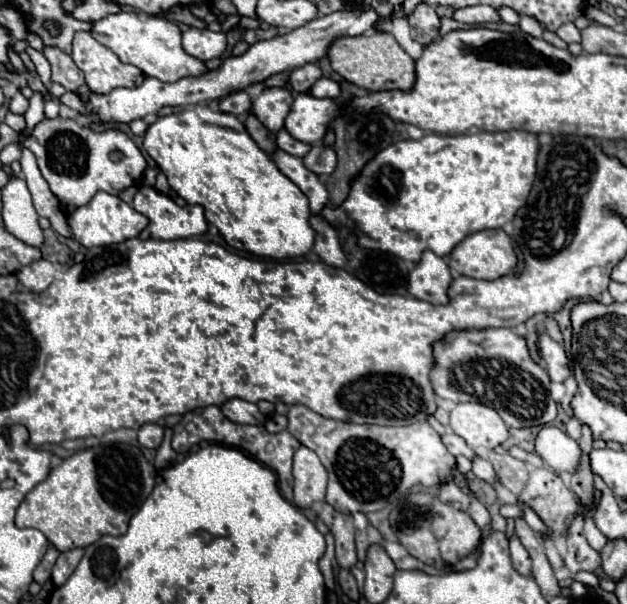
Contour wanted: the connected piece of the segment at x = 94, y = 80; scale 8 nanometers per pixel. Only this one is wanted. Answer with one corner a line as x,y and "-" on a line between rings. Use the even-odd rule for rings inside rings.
77,32
73,38
71,58
83,70
91,92
107,94
113,88
135,88
143,82
145,74
121,62
109,48
101,46
89,32

